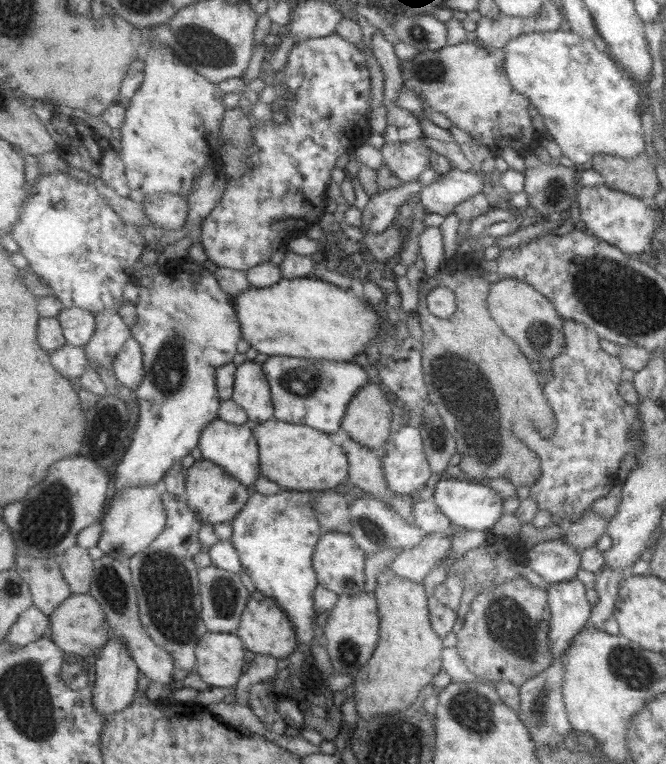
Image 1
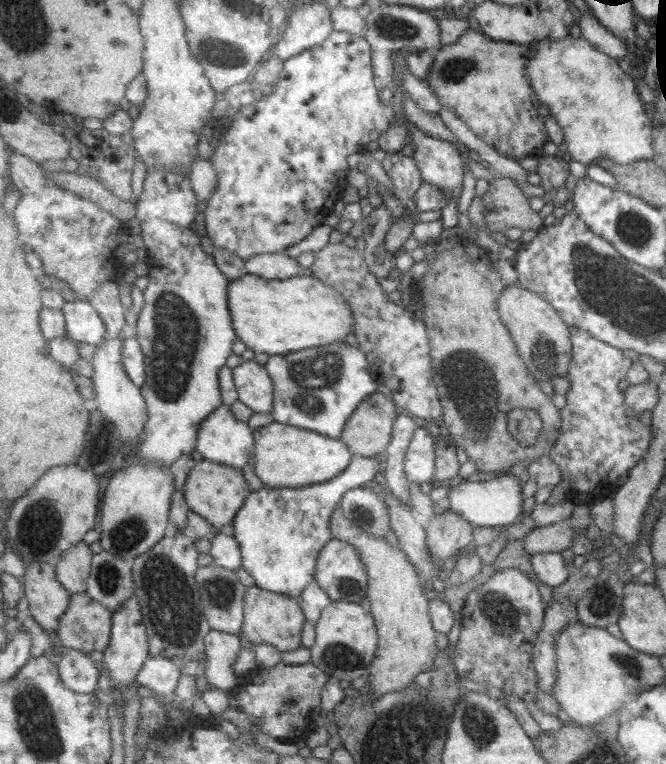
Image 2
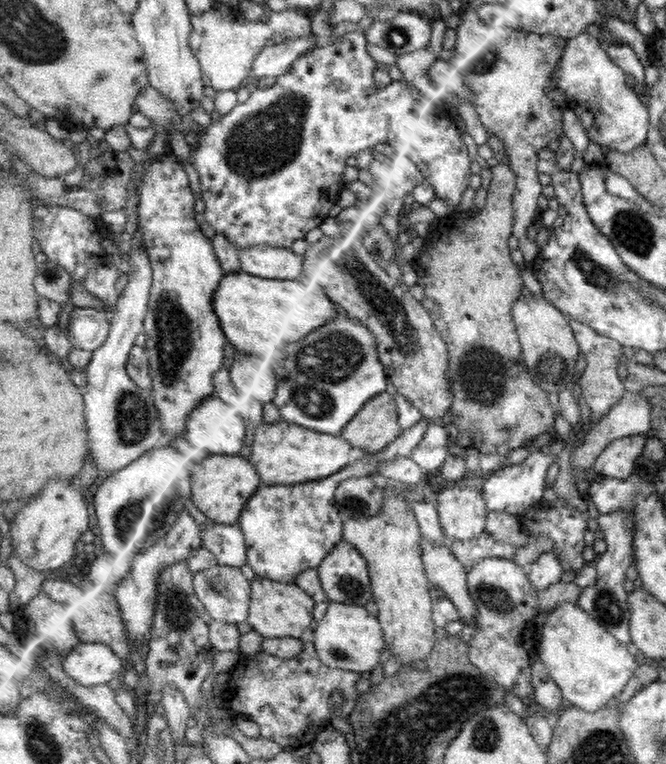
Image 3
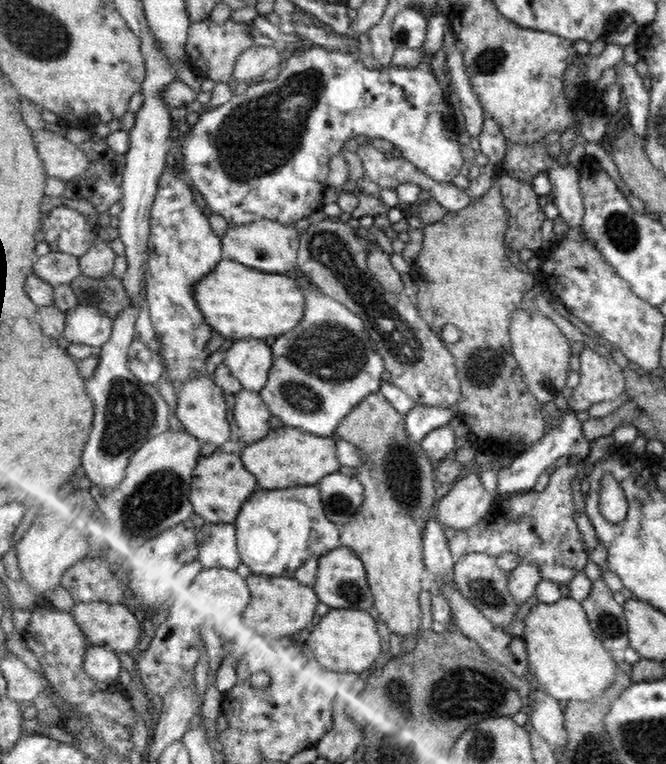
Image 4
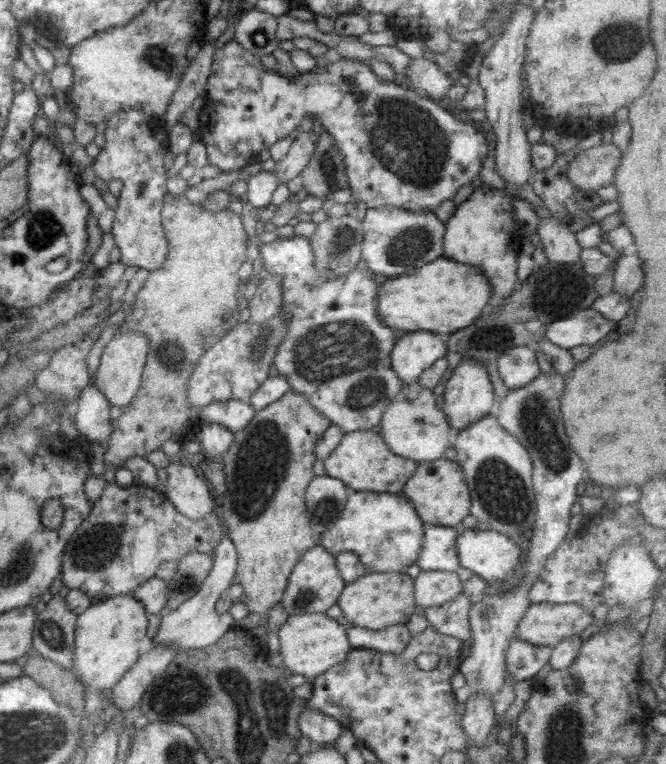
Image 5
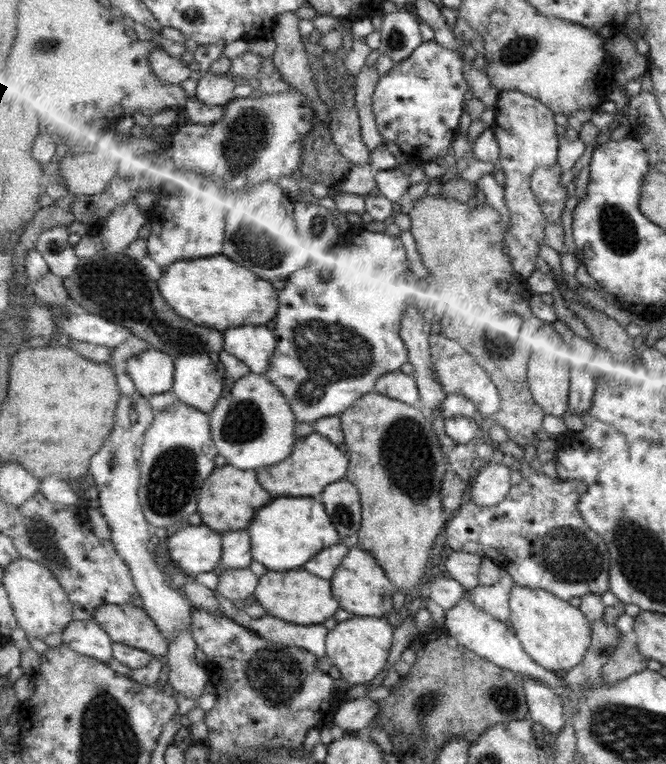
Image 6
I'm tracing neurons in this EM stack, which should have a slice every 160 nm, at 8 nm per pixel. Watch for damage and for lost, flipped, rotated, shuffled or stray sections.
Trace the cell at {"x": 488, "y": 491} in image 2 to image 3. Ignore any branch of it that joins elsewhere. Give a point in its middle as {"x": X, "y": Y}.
{"x": 514, "y": 489}

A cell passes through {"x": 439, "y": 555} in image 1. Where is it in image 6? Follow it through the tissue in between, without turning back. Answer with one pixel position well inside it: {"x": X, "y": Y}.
{"x": 493, "y": 485}

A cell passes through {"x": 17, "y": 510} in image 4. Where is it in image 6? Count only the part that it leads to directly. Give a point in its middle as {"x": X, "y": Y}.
{"x": 14, "y": 485}

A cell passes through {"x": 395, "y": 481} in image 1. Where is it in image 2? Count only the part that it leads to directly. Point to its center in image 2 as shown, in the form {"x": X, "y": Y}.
{"x": 420, "y": 462}

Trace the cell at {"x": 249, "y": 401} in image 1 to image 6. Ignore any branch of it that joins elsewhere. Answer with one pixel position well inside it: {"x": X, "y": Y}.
{"x": 256, "y": 345}

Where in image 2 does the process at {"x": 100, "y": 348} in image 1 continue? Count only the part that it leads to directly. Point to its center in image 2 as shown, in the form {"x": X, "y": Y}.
{"x": 107, "y": 300}

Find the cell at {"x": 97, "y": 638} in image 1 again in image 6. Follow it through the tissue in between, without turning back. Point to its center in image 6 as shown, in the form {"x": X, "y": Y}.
{"x": 131, "y": 626}

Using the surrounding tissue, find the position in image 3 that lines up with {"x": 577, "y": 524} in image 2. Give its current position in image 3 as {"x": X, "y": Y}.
{"x": 580, "y": 520}

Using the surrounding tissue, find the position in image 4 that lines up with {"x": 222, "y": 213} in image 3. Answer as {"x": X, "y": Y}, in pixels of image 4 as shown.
{"x": 221, "y": 207}

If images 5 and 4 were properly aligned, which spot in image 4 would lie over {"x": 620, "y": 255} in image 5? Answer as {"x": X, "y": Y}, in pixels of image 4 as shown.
{"x": 41, "y": 253}

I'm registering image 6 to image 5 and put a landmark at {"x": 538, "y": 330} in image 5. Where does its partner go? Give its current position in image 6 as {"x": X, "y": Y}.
{"x": 131, "y": 332}

